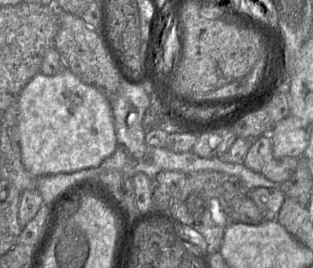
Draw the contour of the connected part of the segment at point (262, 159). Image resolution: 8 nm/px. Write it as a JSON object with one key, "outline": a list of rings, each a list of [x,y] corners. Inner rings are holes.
{"outline":[[[263,134],[253,140],[243,161],[246,168],[277,183],[289,180],[295,172],[297,163],[296,157],[289,156],[281,159],[274,157],[269,134]]]}

